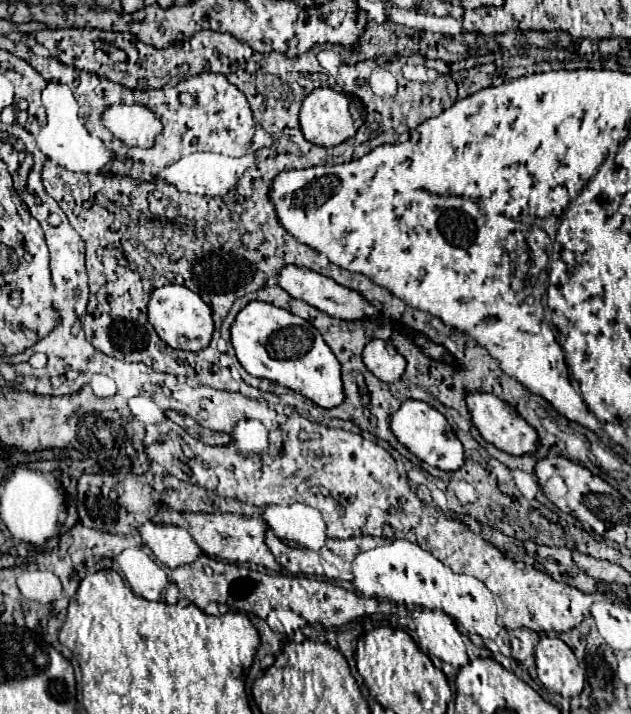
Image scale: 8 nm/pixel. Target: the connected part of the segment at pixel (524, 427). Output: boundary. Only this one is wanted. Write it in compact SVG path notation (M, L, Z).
M468 393L468 397L464 397L466 401L466 407L468 407L468 413L472 417L472 423L476 425L476 429L480 431L480 435L496 445L498 449L506 451L506 453L512 453L512 455L524 455L524 453L532 453L534 447L536 447L536 431L518 415L518 411L508 405L506 401L498 399L496 395L492 393Z

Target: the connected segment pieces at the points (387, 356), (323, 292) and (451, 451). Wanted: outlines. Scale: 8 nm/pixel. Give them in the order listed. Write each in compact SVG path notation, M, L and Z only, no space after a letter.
M372 339L366 343L362 351L362 361L368 371L384 383L398 381L406 369L404 357L382 339Z
M286 265L280 273L278 273L278 285L294 299L300 299L300 301L306 301L308 305L336 317L336 319L346 319L346 321L356 321L356 319L364 319L364 317L380 317L378 309L368 303L360 293L352 291L352 289L346 289L342 285L338 285L334 279L326 277L326 275L320 275L316 271L310 271L310 269L302 269L302 267L296 267L296 265Z
M406 399L406 401L402 401L398 411L390 413L388 423L390 423L394 437L410 453L414 453L420 461L426 461L428 465L438 467L442 471L456 471L464 465L464 449L462 449L462 443L458 441L454 429L448 425L446 417L442 413L438 413L434 407L430 407L428 403Z

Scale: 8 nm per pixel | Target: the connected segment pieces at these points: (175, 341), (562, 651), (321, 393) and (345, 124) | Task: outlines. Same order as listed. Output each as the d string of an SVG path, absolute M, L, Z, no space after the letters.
M174 283L154 289L154 293L148 301L148 321L156 329L158 337L172 349L200 351L200 349L208 347L208 343L212 339L212 331L214 331L210 307L188 287L174 285Z
M542 637L534 651L536 671L542 685L562 697L578 697L586 680L586 670L572 649L558 637Z
M250 301L234 317L230 335L236 357L250 375L290 387L324 409L338 407L344 401L340 363L324 343L320 331L306 319L264 301Z
M324 87L324 89L314 89L304 99L302 109L300 109L300 131L304 139L314 145L336 147L358 131L358 127L362 125L362 119L364 119L364 109L358 99L338 93L336 89Z

